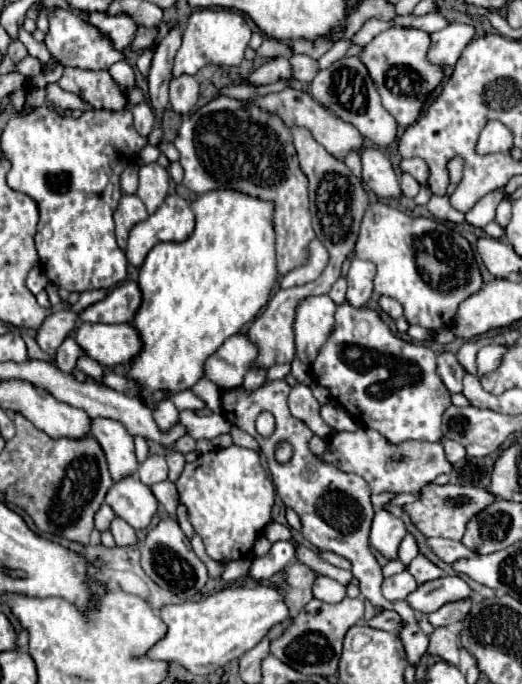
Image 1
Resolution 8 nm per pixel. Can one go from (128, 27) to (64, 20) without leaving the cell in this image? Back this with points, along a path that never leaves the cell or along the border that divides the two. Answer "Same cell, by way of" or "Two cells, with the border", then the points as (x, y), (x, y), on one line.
Two cells, with the border (86, 20), (87, 23), (97, 28), (102, 36), (110, 40), (114, 50), (123, 51)

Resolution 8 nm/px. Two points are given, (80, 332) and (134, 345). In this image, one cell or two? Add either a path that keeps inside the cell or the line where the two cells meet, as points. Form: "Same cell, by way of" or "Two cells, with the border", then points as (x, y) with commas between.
Same cell, by way of (108, 340)

